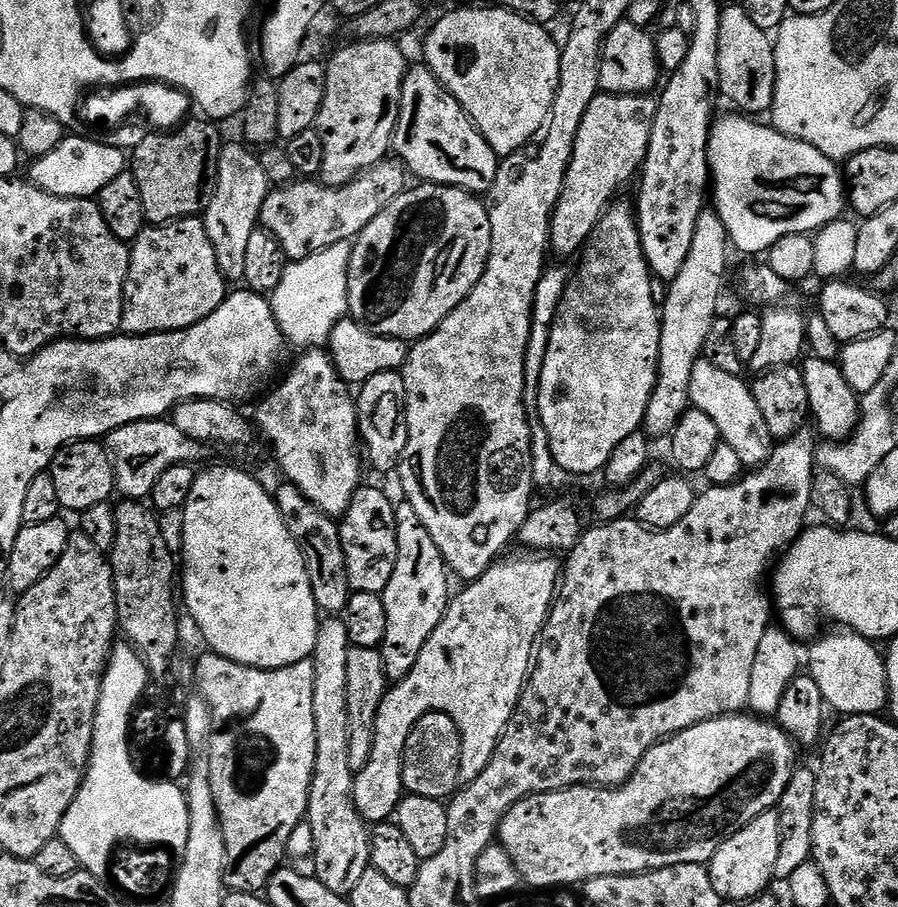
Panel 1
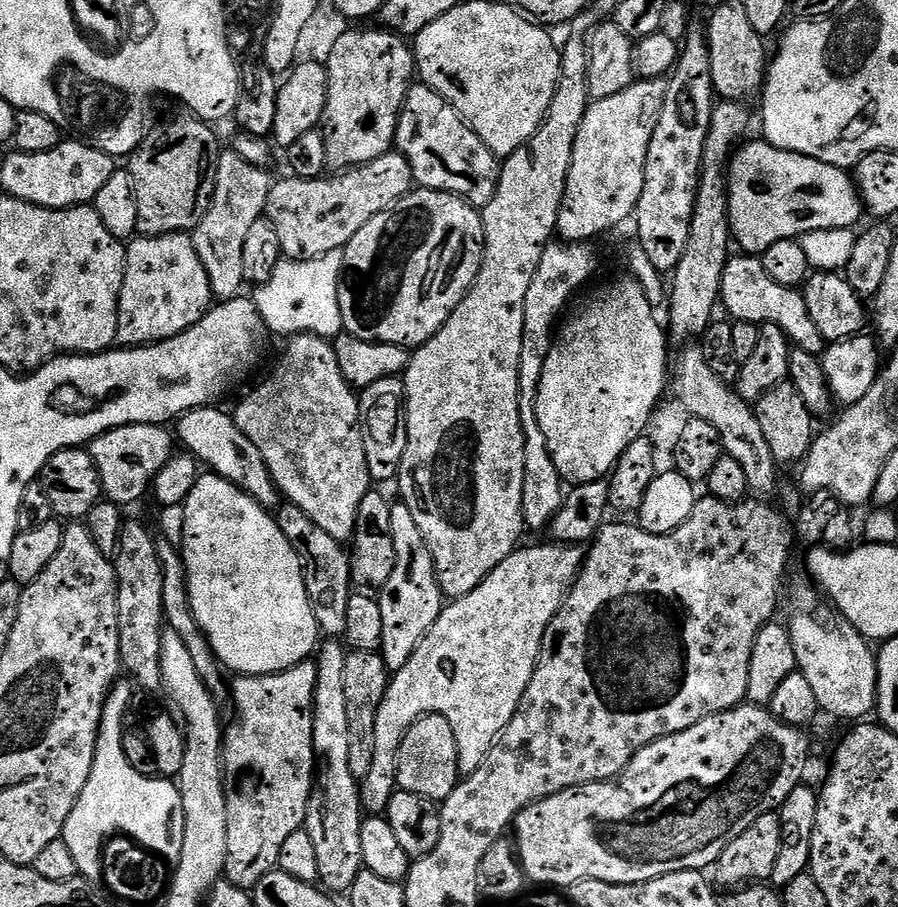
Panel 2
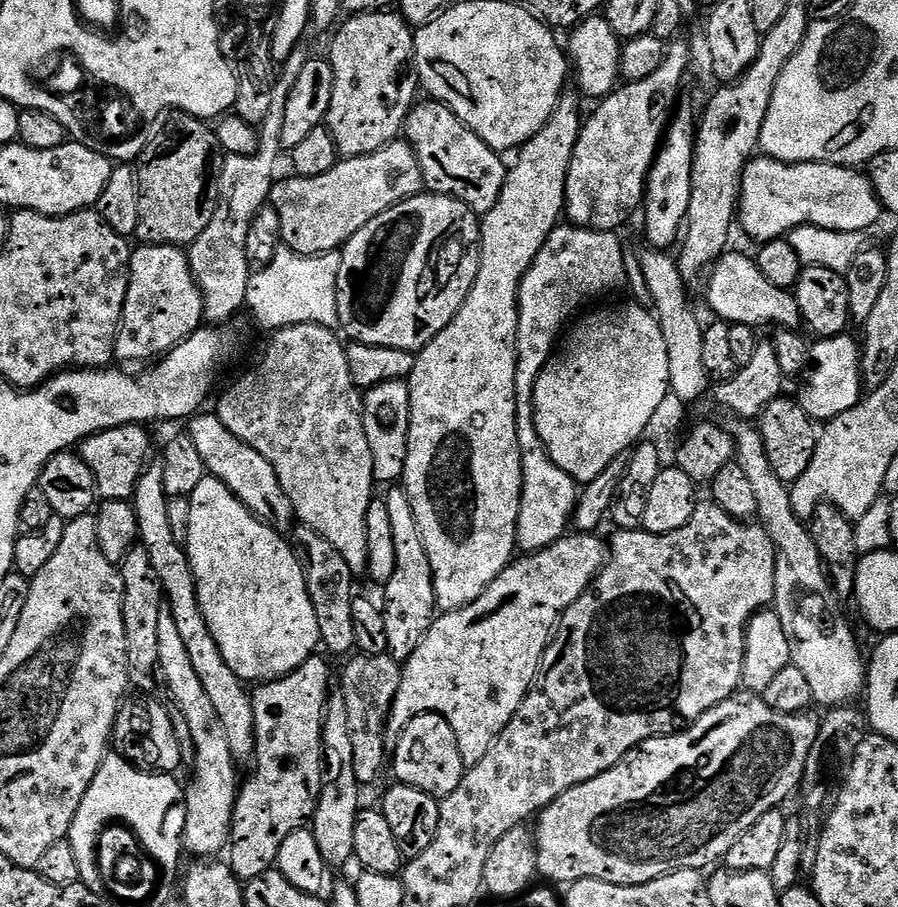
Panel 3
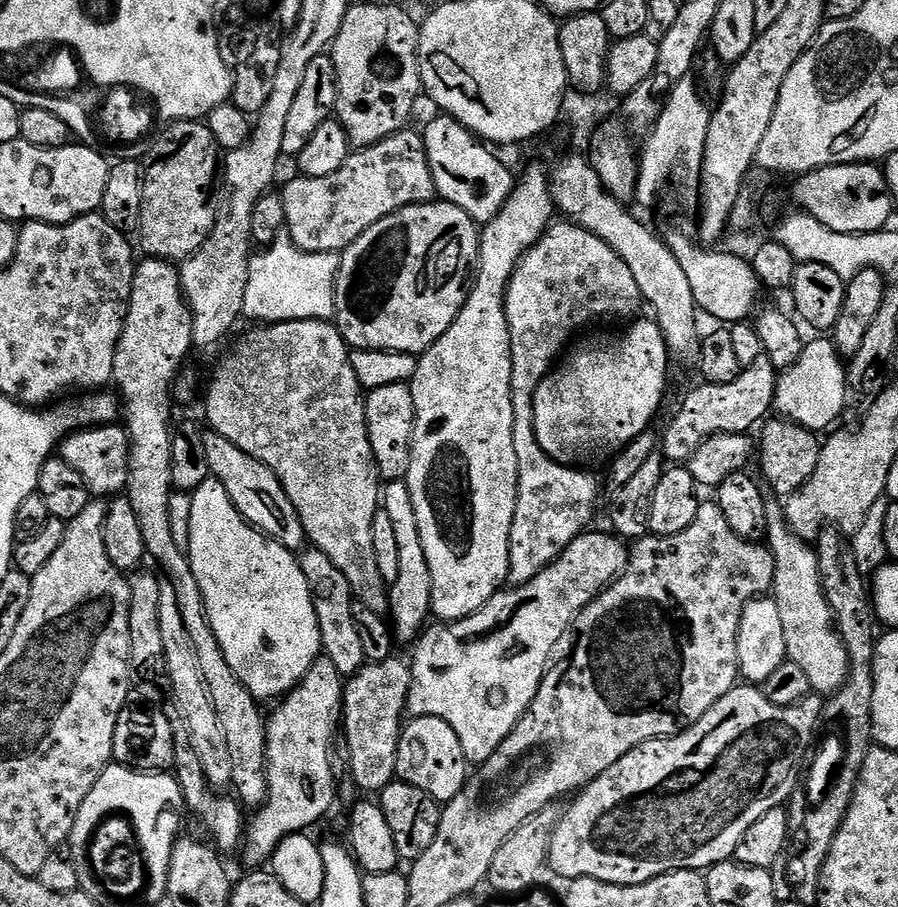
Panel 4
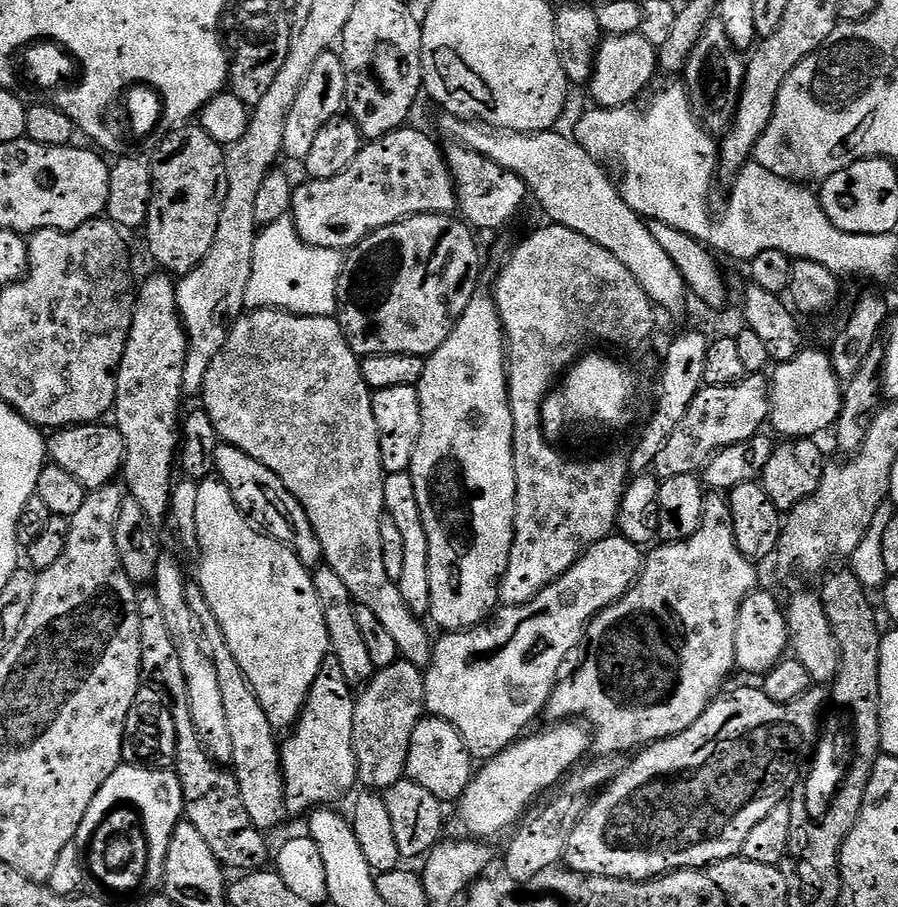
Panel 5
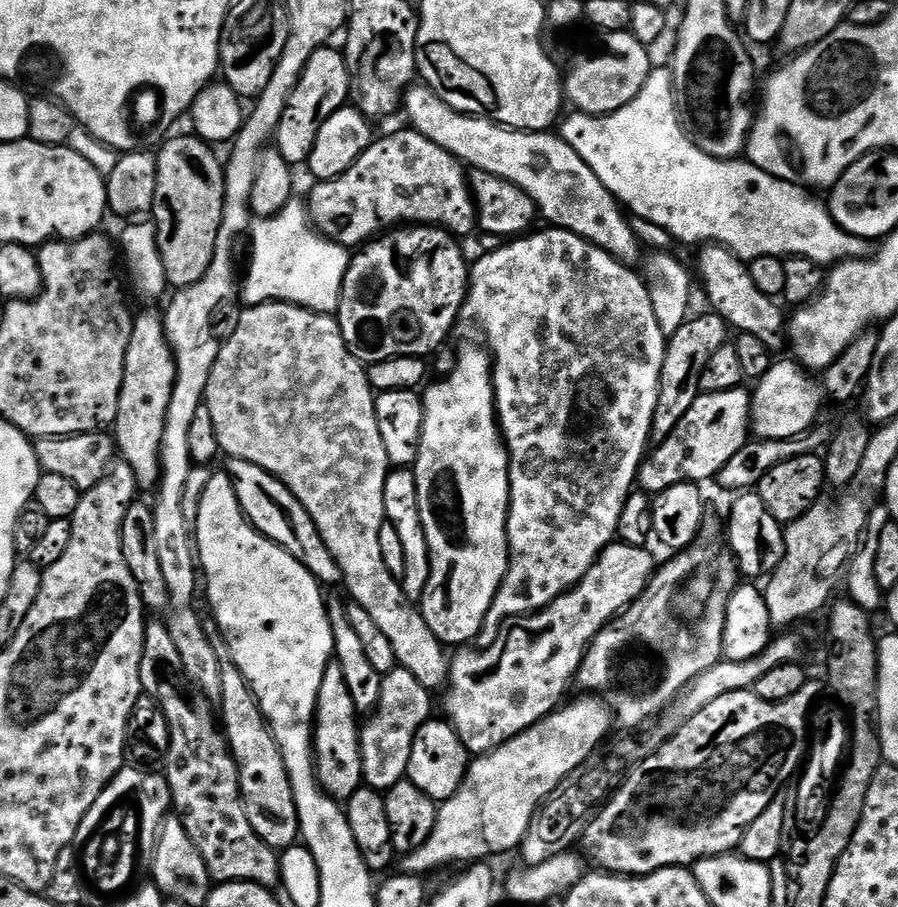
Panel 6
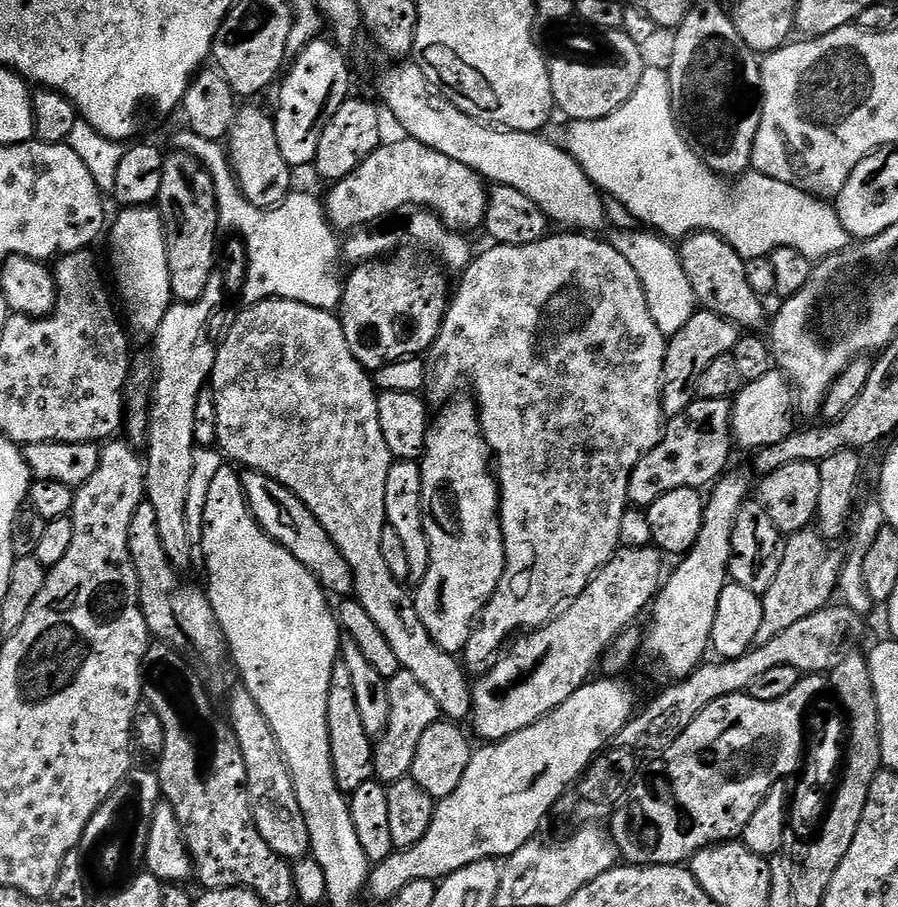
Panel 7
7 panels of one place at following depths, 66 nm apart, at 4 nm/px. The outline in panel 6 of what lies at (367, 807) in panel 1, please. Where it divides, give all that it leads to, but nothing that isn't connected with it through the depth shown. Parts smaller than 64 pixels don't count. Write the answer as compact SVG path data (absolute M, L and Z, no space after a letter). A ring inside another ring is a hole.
M623 542L605 544L602 554L580 579L579 584L575 584L570 591L562 593L557 600L550 602L539 612L513 616L500 627L500 632L492 644L484 647L464 646L457 651L460 652L457 656L451 657L446 691L443 693L443 715L462 738L468 753L493 752L498 746L514 739L519 732L524 732L561 707L565 699L564 691L570 686L573 687L580 663L584 661L592 639L615 616L619 616L628 605L633 604L652 579L658 560L648 551L647 547L639 548Z

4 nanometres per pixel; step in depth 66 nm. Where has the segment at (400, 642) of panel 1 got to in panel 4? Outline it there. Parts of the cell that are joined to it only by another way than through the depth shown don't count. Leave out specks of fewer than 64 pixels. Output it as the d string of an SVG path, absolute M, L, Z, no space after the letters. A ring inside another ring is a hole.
M389 480L382 488L382 511L390 514L394 535L398 542L398 578L388 590L390 624L397 641L415 641L425 631L432 611L432 583L430 566L426 562L426 550L422 550L422 538L418 534L418 518L414 514L414 502L404 480Z

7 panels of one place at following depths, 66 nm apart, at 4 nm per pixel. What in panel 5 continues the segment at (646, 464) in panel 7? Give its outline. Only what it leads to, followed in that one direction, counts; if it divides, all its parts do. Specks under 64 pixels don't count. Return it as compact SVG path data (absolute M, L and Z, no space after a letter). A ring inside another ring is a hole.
M748 374L735 383L720 387L701 387L694 402L690 402L690 408L678 422L678 426L674 426L674 434L666 438L666 446L662 446L658 458L654 458L650 469L651 475L655 476L657 481L663 482L670 478L699 473L714 453L721 452L726 446L734 446L734 442L746 442L750 438L761 435L763 428L760 427L763 424L765 426L769 419L768 391L769 381L760 374Z

